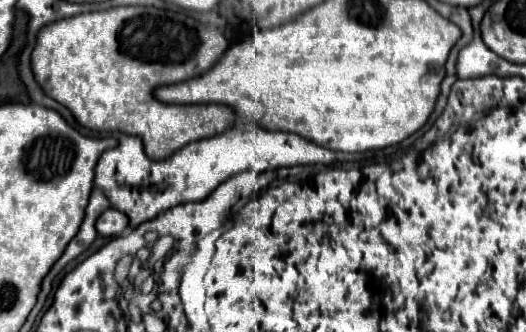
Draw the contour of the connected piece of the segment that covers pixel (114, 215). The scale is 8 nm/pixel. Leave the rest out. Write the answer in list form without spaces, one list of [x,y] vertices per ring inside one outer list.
[[[109,208],[97,218],[95,228],[97,228],[99,236],[117,236],[127,228],[127,222],[129,222],[129,218],[123,212]]]

